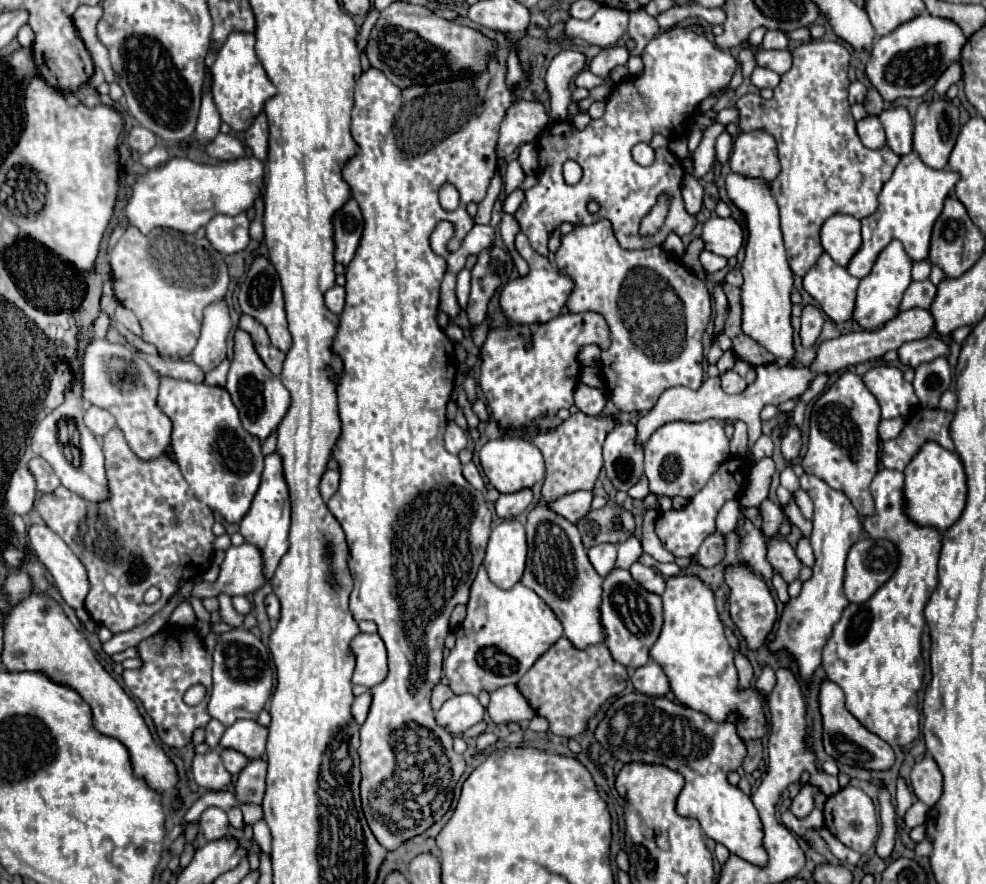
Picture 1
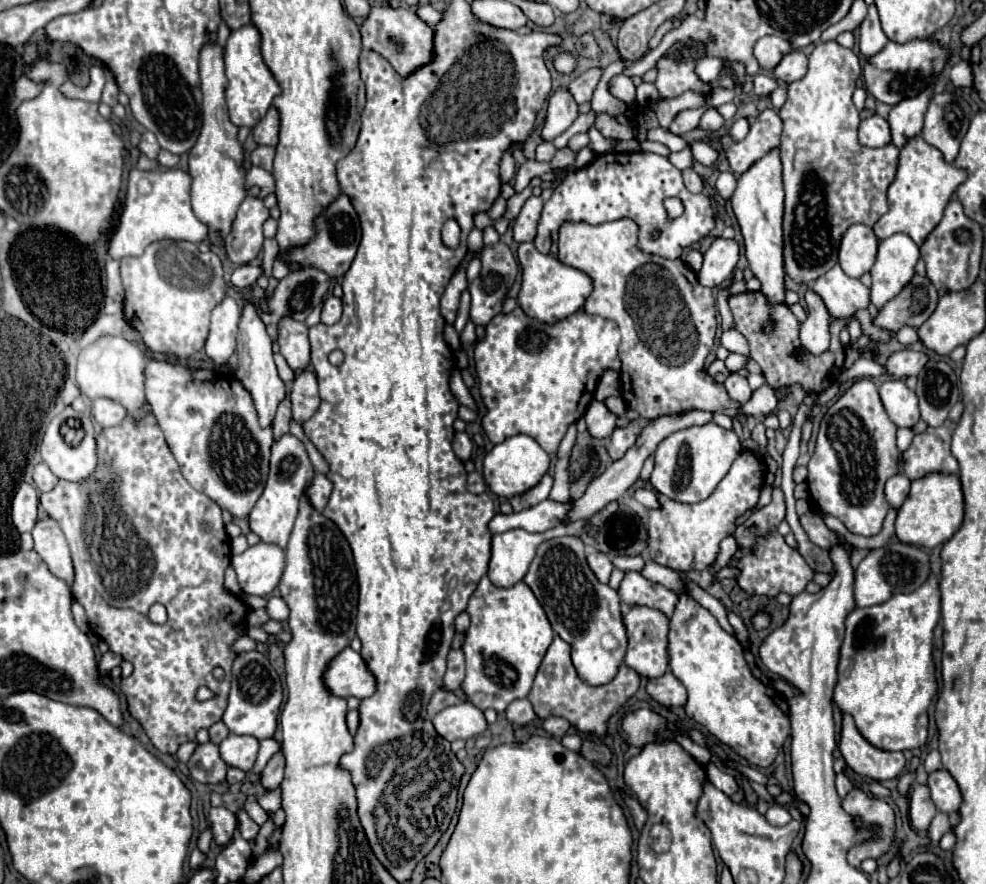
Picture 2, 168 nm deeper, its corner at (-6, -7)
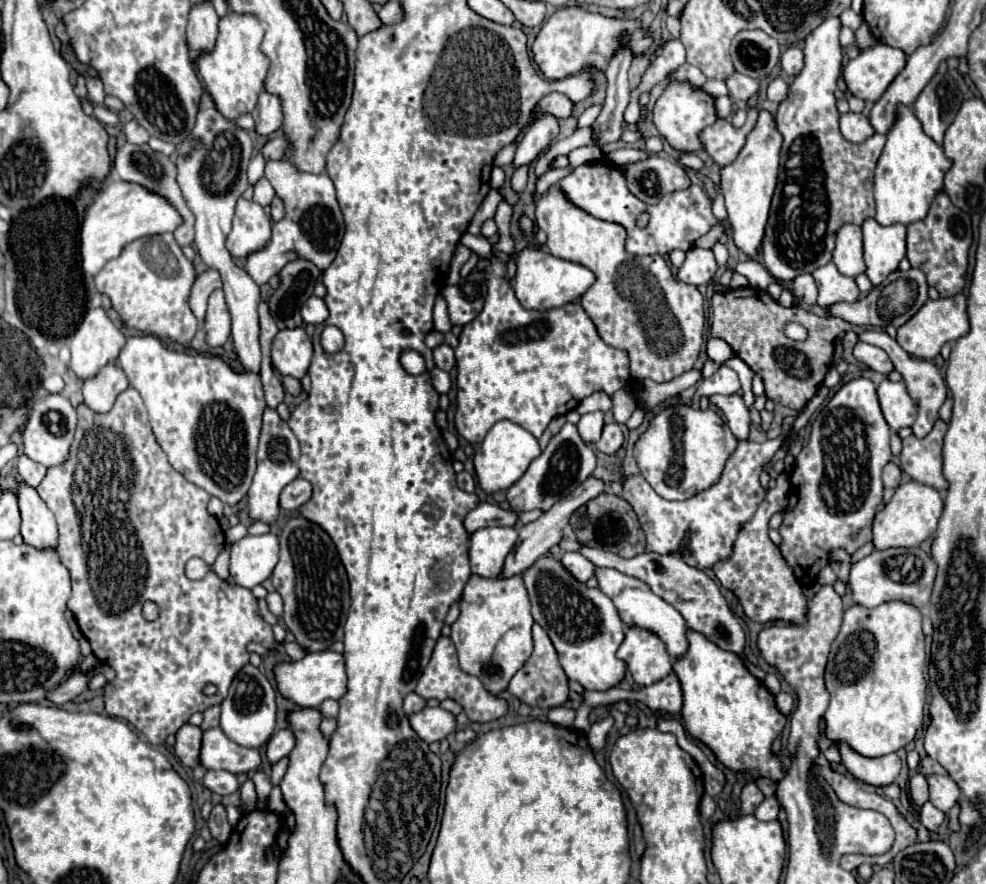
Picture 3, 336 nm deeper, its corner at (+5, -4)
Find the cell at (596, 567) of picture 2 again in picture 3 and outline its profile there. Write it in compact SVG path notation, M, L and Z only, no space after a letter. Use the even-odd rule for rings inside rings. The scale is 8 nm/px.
M566 552L562 556L562 564L576 576L576 580L580 582L588 582L592 576L594 576L594 570L596 566L586 558L582 556L580 552Z

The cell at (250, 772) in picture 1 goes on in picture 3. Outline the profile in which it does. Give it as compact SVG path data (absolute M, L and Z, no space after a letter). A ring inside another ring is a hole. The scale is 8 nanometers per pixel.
M280 730L276 732L268 744L266 744L266 760L270 764L276 764L278 760L282 760L290 750L294 748L294 736L290 730Z

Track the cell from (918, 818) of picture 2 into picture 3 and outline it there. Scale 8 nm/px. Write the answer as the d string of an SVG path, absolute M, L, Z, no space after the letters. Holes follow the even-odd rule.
M914 774L910 778L910 800L914 806L924 806L928 802L928 782L922 774Z

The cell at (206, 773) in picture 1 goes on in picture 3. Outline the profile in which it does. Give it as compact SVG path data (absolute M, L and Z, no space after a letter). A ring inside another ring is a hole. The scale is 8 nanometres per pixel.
M184 724L176 732L174 752L184 766L196 768L200 764L200 744L202 744L202 730L198 726Z

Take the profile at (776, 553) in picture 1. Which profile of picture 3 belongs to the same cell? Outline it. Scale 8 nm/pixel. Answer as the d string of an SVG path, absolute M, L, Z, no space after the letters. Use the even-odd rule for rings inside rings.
M780 474L776 486L768 490L754 518L740 526L740 532L734 540L732 556L728 560L716 562L712 568L720 584L738 596L744 614L750 620L762 624L770 620L786 620L800 624L804 622L806 614L806 596L802 594L802 586L796 580L792 568L788 568L784 556L780 556L780 548L768 538L768 520L772 518L772 514L784 512L784 508L788 506L788 490L790 490L790 478L788 474Z

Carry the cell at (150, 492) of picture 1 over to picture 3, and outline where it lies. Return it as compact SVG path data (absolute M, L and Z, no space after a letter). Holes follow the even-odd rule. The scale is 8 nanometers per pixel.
M126 388L118 398L116 398L116 404L114 408L108 412L108 414L96 414L92 412L88 406L80 404L78 406L78 430L76 430L76 436L74 436L74 442L72 442L72 448L70 448L70 456L64 464L56 466L56 468L50 468L46 478L40 482L40 486L36 488L36 492L40 494L40 498L46 502L46 506L54 512L56 516L56 522L58 522L58 530L60 530L60 546L58 546L58 554L60 554L60 560L62 564L70 570L70 580L72 580L72 596L68 600L68 608L72 610L72 614L76 616L76 622L82 630L82 634L88 638L96 658L100 662L106 662L110 664L114 670L116 670L116 678L112 682L108 682L104 686L104 702L106 702L106 712L114 718L124 718L128 720L130 724L134 724L138 728L138 732L142 732L150 744L154 746L160 746L164 744L166 736L170 734L176 734L192 714L196 712L204 712L208 710L210 706L216 706L220 704L224 698L226 698L226 692L228 692L228 686L232 682L232 678L236 676L236 672L248 664L248 650L246 650L246 644L248 642L258 642L266 648L274 648L276 646L276 640L272 636L272 626L266 624L260 614L258 614L258 604L256 604L256 598L252 596L250 590L246 588L240 588L240 586L228 586L226 580L220 580L214 572L208 572L208 576L204 576L202 580L190 580L186 578L184 574L184 566L190 558L202 558L206 564L214 564L216 556L222 552L224 548L224 532L218 524L218 520L214 516L208 514L206 510L206 504L210 500L210 494L204 492L202 488L190 484L182 474L178 474L170 464L168 464L168 458L166 454L162 452L160 444L156 442L154 438L154 432L150 428L150 422L148 422L148 412L146 412L146 406L140 398L140 394L134 390L134 388ZM114 506L122 506L126 508L126 516L130 522L114 522ZM144 600L154 600L158 606L160 606L160 618L156 622L146 622L142 618L142 602ZM206 684L216 684L218 686L218 694L214 698L208 698L202 694L202 688Z

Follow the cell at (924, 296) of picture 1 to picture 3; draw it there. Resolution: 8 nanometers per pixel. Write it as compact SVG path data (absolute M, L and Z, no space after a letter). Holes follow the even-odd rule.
M910 268L906 272L896 270L880 286L872 288L868 292L868 296L864 296L862 300L852 302L852 304L846 304L846 302L834 304L828 308L828 314L838 316L838 318L842 318L854 326L864 326L864 328L872 328L872 326L886 328L888 324L900 328L922 308L922 304L926 300L928 300L928 284L926 284L924 272L920 272L918 268Z

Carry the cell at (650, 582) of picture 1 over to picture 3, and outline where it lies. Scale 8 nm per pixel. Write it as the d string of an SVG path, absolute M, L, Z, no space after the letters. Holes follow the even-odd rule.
M596 568L596 578L598 578L598 588L614 602L614 606L618 608L620 618L626 626L640 626L640 628L648 628L648 630L656 632L662 638L662 642L666 644L672 660L678 660L688 650L686 620L680 616L680 612L672 604L668 604L666 600L656 596L646 582L626 576L612 568Z

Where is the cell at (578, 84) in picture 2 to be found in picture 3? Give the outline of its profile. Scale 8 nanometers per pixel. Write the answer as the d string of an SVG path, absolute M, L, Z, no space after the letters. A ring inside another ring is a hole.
M550 92L548 96L544 96L540 100L540 110L532 118L546 114L546 112L554 114L556 118L566 118L572 114L572 108L574 108L574 104L572 104L572 100L568 100L568 96L564 96L560 92Z

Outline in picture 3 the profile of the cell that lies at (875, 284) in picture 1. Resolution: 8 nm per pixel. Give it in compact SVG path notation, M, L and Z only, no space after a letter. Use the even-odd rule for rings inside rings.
M868 218L862 224L862 232L866 276L874 286L880 286L906 256L906 226L880 226L874 218Z

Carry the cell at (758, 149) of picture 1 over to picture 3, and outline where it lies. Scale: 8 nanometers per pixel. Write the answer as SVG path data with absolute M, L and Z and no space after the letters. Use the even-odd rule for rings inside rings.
M756 108L748 110L748 118L742 128L734 128L728 120L718 118L712 126L700 132L698 138L702 142L702 148L718 166L732 164L732 160L736 160L736 156L740 154L740 148L744 148L744 140L748 138L748 132L752 132L752 128L756 126L756 120Z

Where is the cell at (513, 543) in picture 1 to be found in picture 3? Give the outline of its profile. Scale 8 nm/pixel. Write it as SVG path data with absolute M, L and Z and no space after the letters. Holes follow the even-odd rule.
M482 528L470 536L472 574L482 578L498 578L508 552L516 544L516 528Z

